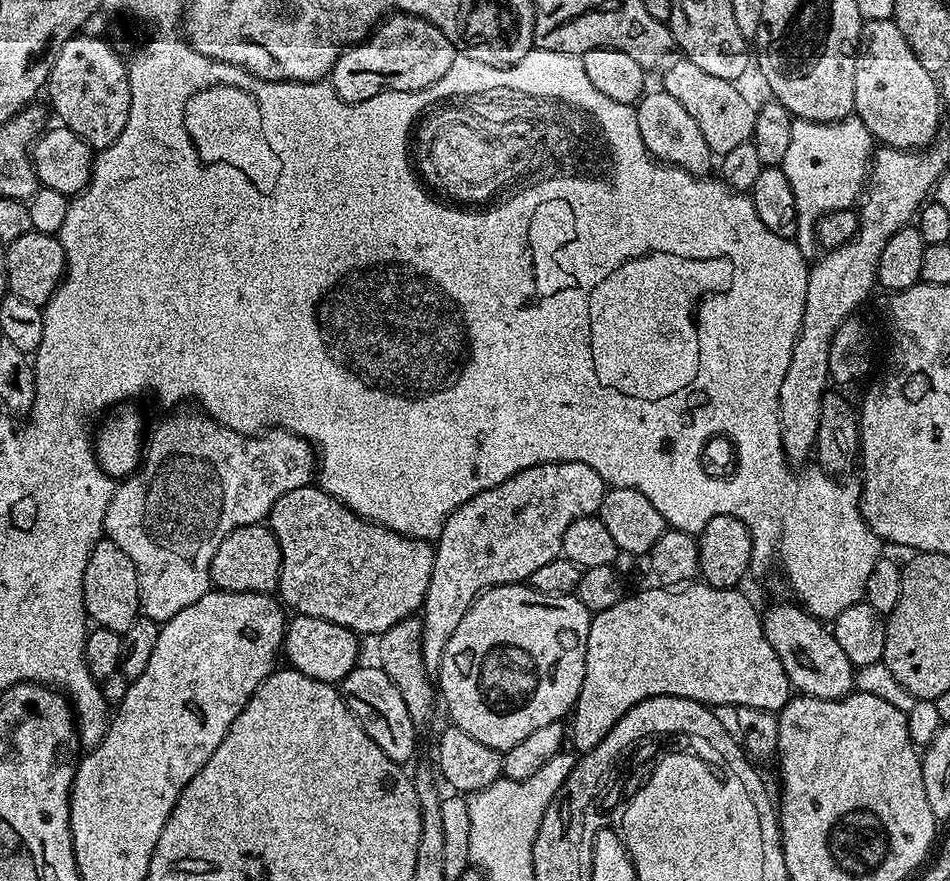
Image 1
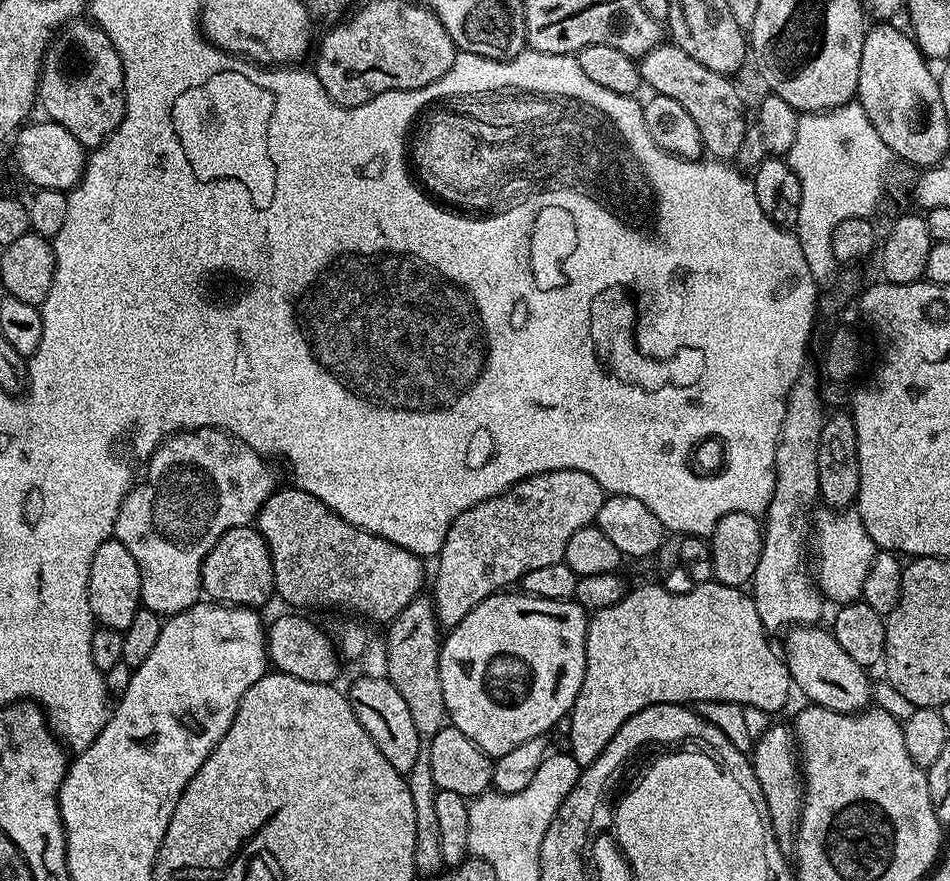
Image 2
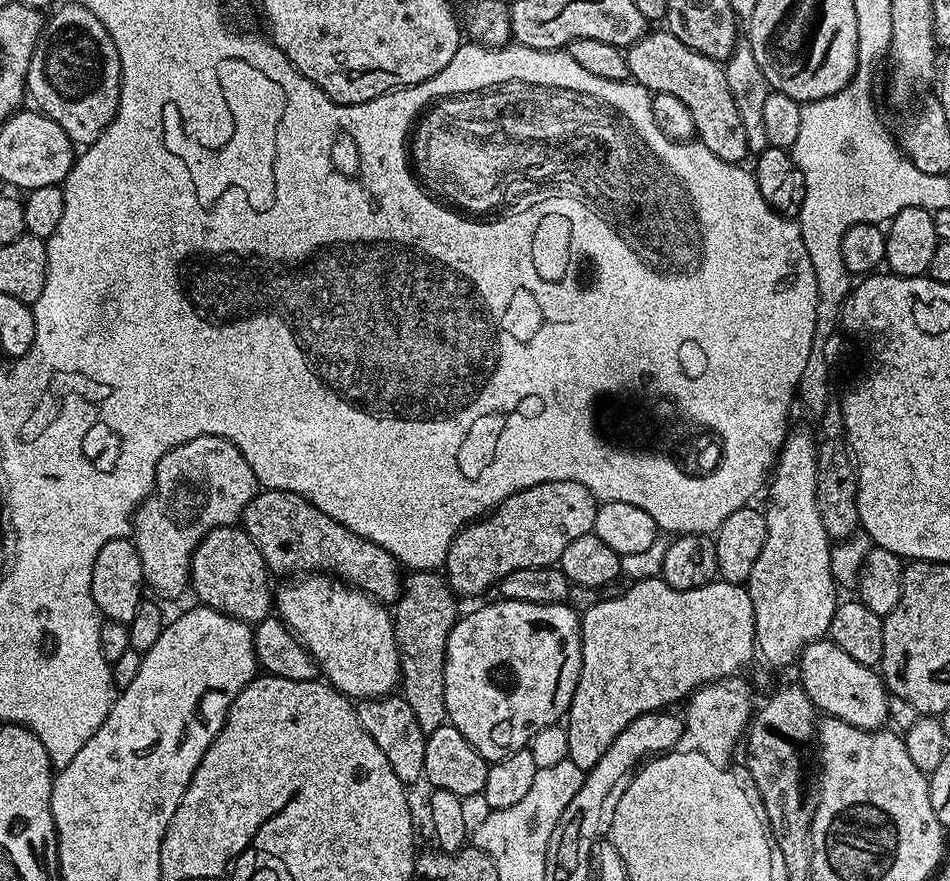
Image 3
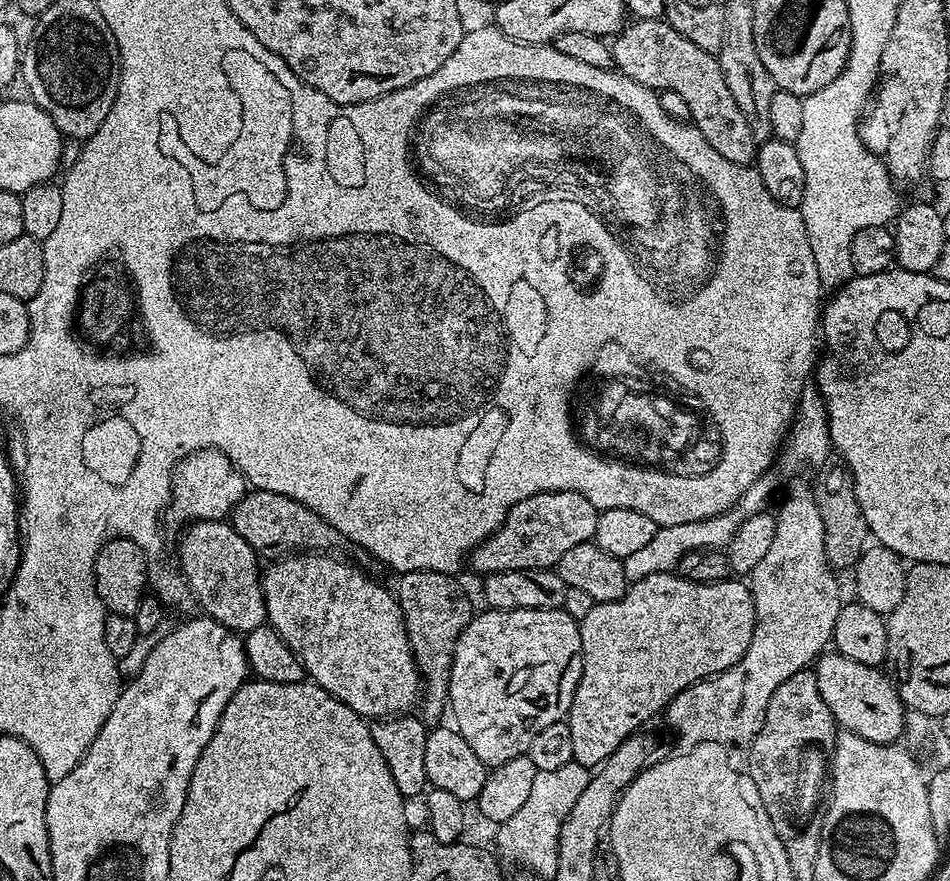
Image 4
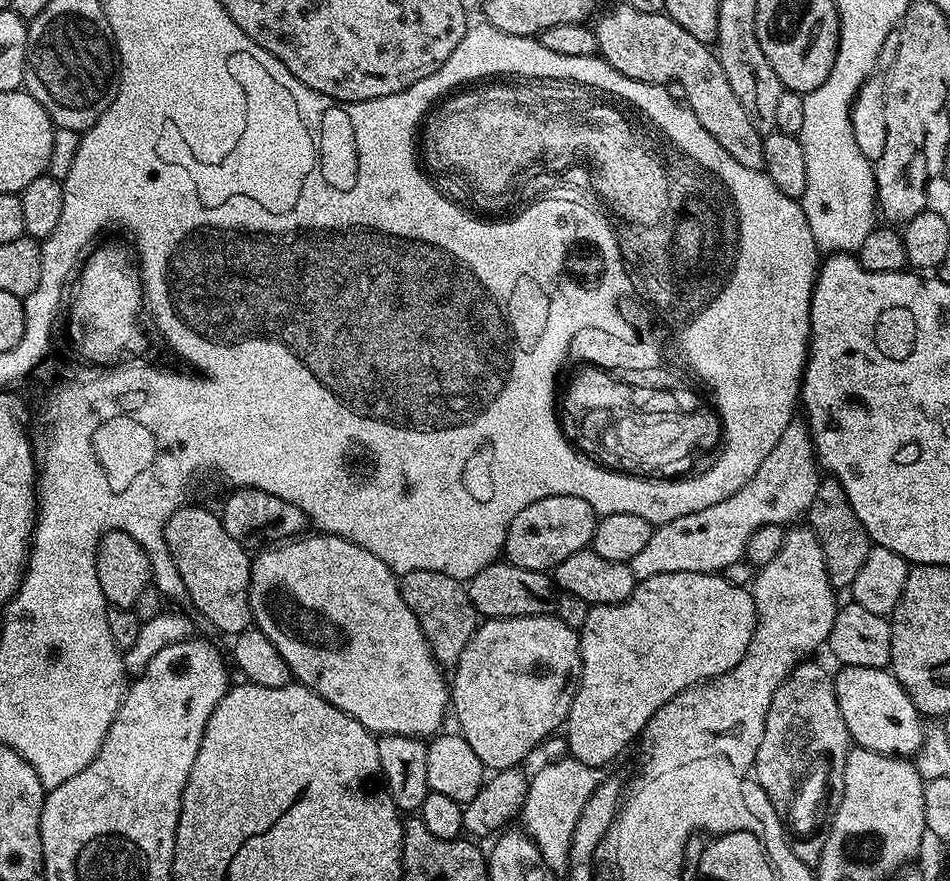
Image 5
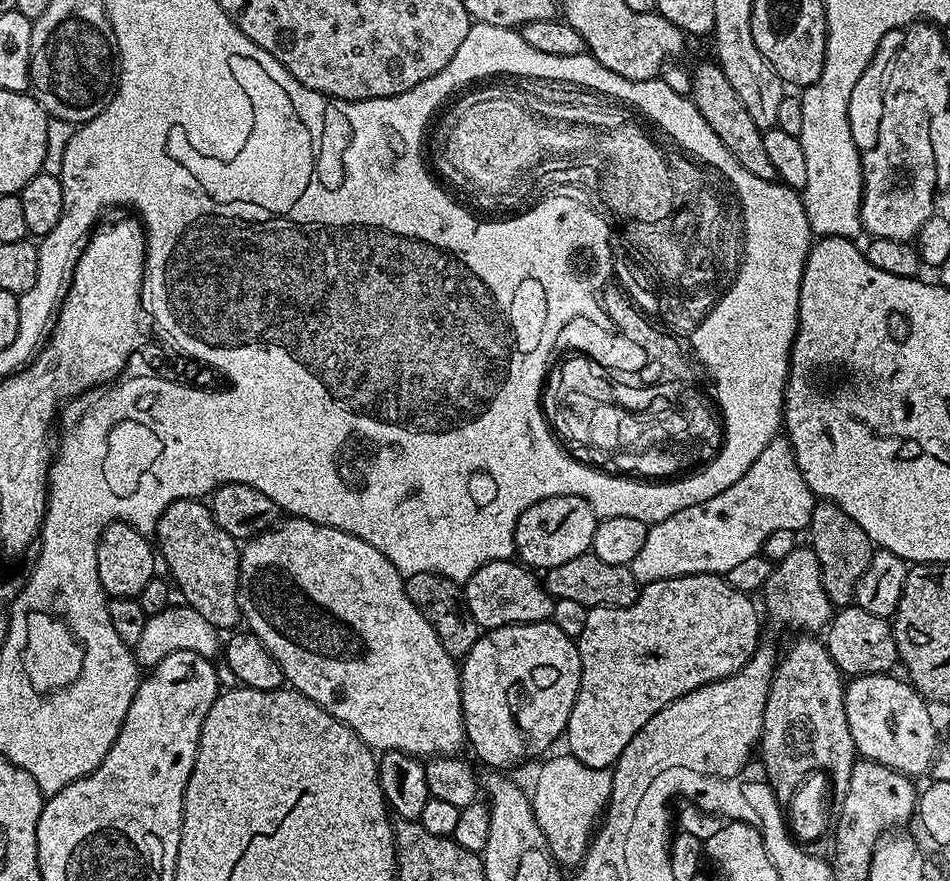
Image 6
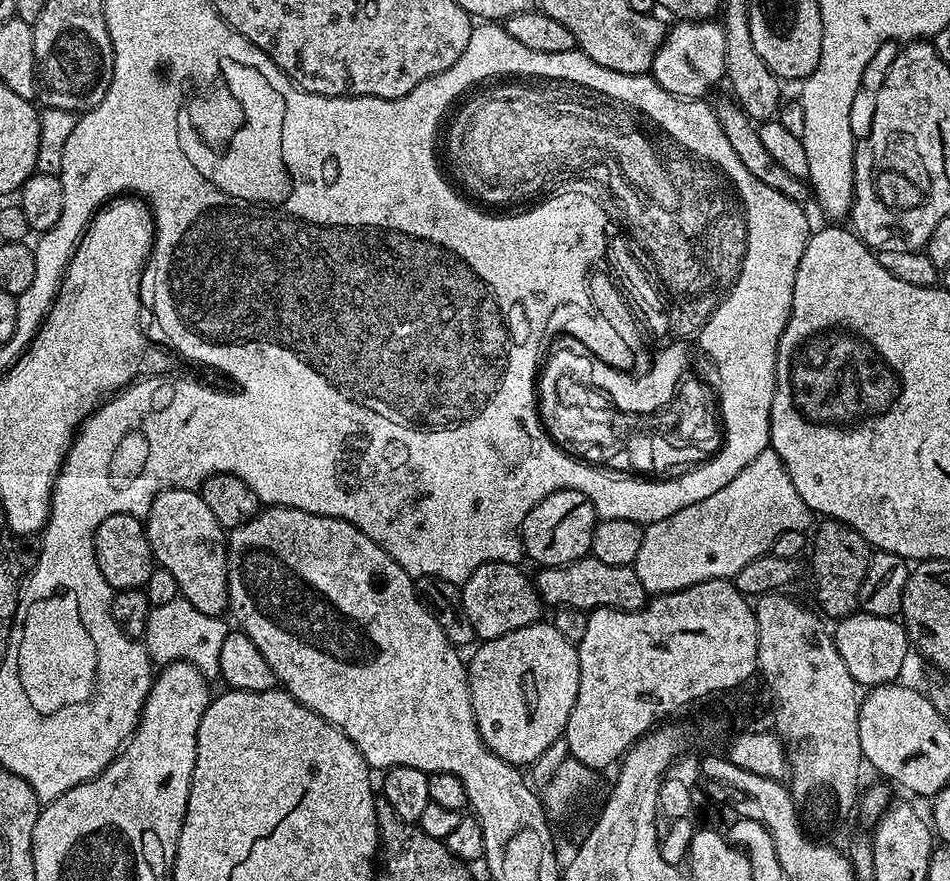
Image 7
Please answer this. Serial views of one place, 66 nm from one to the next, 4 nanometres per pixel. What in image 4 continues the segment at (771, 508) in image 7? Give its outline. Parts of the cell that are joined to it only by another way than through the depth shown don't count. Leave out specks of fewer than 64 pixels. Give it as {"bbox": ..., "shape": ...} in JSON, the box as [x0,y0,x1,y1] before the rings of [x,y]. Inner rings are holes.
{"bbox":[623,382,832,582],"shape":[[[809,382],[804,385],[802,394],[798,398],[796,412],[792,415],[792,427],[788,429],[788,435],[772,467],[752,483],[750,490],[746,490],[742,494],[736,507],[709,520],[682,522],[678,526],[666,526],[665,528],[657,527],[654,538],[650,538],[649,544],[644,549],[636,551],[635,554],[630,554],[623,561],[626,578],[631,582],[646,578],[650,574],[673,571],[687,552],[727,549],[738,526],[746,517],[765,511],[769,507],[768,499],[780,487],[783,489],[789,481],[796,478],[791,478],[791,476],[796,476],[799,472],[806,471],[807,468],[809,470],[821,468],[824,461],[829,459],[831,448],[832,440],[828,437],[828,411],[824,405],[824,395],[815,383]]]}

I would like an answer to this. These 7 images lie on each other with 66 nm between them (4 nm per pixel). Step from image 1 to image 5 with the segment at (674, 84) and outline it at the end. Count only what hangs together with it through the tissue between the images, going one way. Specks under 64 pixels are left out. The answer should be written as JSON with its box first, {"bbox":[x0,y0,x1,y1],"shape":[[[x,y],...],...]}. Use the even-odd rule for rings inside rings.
{"bbox":[595,2,764,170],"shape":[[[620,2],[613,12],[608,12],[600,21],[595,21],[596,37],[600,47],[599,55],[604,57],[618,74],[626,74],[626,78],[634,78],[638,82],[650,82],[651,84],[671,85],[671,80],[677,80],[680,88],[684,91],[683,99],[688,105],[688,109],[702,122],[707,132],[734,158],[737,162],[742,162],[742,166],[750,166],[750,170],[761,170],[764,166],[764,137],[754,130],[754,122],[750,122],[750,117],[746,110],[742,110],[742,102],[738,102],[738,94],[734,94],[730,82],[722,70],[722,62],[716,56],[715,51],[709,45],[698,42],[694,34],[689,34],[678,26],[664,12],[658,14],[642,14],[642,10],[634,10],[627,2]]]}

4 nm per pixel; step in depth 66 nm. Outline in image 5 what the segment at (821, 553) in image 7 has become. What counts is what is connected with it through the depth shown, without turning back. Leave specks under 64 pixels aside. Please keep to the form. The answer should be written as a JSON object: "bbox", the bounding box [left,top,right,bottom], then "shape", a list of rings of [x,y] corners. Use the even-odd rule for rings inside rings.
{"bbox":[806,478,870,589],"shape":[[[834,478],[821,479],[816,500],[808,507],[806,522],[809,527],[812,527],[822,546],[822,554],[828,567],[828,577],[833,588],[851,589],[854,574],[858,574],[862,562],[866,562],[870,541],[867,530],[862,526],[858,514],[854,514],[846,498],[846,490],[842,490],[842,486]]]}

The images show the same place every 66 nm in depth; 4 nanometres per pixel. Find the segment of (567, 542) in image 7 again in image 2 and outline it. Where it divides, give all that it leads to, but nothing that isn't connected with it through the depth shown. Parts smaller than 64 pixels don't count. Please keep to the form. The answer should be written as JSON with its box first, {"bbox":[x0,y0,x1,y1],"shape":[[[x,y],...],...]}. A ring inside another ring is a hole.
{"bbox":[430,470,605,630],"shape":[[[554,470],[553,472],[527,476],[525,480],[519,480],[516,484],[510,485],[502,494],[498,494],[486,502],[478,502],[478,506],[470,506],[470,510],[458,514],[458,518],[454,518],[454,522],[446,534],[446,542],[442,542],[442,550],[439,556],[435,557],[434,560],[434,564],[436,564],[436,581],[432,584],[430,595],[432,605],[436,608],[436,620],[440,623],[441,629],[450,630],[454,626],[458,626],[458,622],[462,622],[462,618],[466,618],[466,614],[470,614],[470,610],[474,606],[478,606],[478,602],[482,602],[488,596],[493,596],[495,592],[515,585],[526,574],[530,574],[530,570],[538,570],[541,566],[554,566],[561,563],[566,550],[566,542],[570,542],[570,534],[574,534],[574,530],[589,527],[595,521],[598,510],[602,510],[602,502],[605,499],[604,488],[598,486],[598,482],[594,482],[594,478],[590,478],[590,474],[582,474],[582,470]]]}

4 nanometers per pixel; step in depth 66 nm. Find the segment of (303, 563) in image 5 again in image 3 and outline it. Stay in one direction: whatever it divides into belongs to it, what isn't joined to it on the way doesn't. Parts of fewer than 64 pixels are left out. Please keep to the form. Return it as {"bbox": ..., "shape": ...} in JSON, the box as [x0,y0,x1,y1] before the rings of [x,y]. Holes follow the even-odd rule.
{"bbox":[274,574,400,701],"shape":[[[304,574],[289,579],[274,592],[274,608],[285,626],[292,631],[316,659],[323,679],[353,701],[387,698],[400,683],[400,651],[396,645],[394,616],[385,605],[360,589],[338,582],[331,574]]]}

